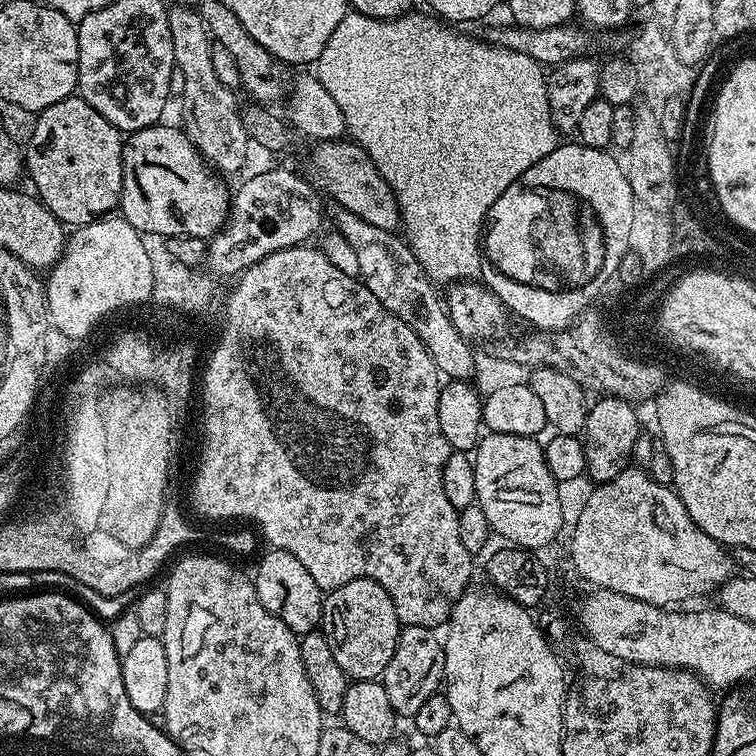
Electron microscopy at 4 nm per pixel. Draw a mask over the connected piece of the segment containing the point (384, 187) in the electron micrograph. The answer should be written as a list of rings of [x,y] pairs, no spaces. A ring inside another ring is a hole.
[[[348,138],[322,140],[311,145],[312,168],[316,171],[319,187],[329,192],[331,199],[356,214],[362,221],[382,230],[395,233],[401,227],[400,207],[390,186],[378,174],[378,168],[360,145]]]

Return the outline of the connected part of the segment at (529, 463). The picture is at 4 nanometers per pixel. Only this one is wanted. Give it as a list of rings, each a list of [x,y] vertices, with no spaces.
[[[497,432],[481,435],[474,449],[474,486],[476,503],[482,514],[486,514],[486,522],[509,545],[540,550],[536,548],[546,547],[564,524],[561,485],[546,466],[544,444],[539,439]]]

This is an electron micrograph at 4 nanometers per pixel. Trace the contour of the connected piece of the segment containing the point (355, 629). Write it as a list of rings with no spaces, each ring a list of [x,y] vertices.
[[[358,578],[354,582],[346,582],[346,586],[331,589],[324,597],[324,613],[320,616],[319,631],[324,633],[326,642],[330,642],[330,651],[338,666],[352,680],[380,680],[386,666],[390,666],[390,657],[394,655],[394,646],[398,646],[402,625],[394,610],[394,602],[378,582]]]

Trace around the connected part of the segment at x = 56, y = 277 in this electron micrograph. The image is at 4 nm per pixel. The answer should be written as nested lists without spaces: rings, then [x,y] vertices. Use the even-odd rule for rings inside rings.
[[[109,214],[101,219],[92,220],[89,224],[81,224],[76,232],[67,237],[64,253],[60,260],[47,273],[46,299],[48,301],[48,313],[52,321],[66,334],[69,341],[77,342],[83,336],[88,336],[96,328],[96,323],[103,316],[116,312],[119,308],[128,308],[131,304],[140,304],[152,299],[152,276],[150,257],[143,245],[144,236],[126,222],[119,214]]]

